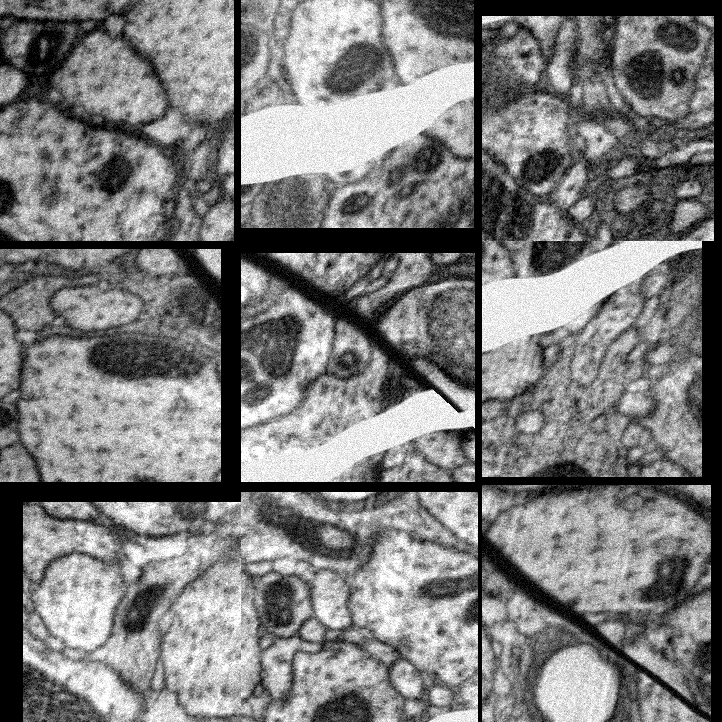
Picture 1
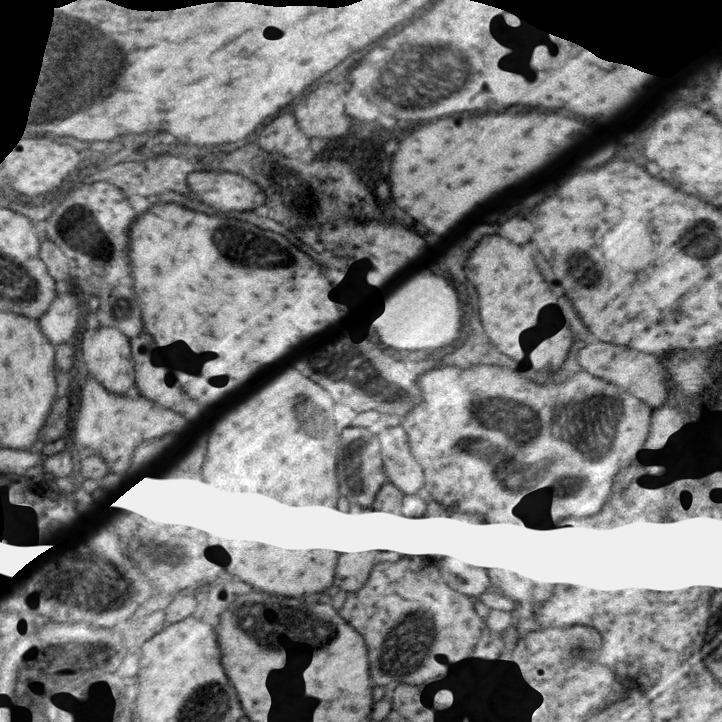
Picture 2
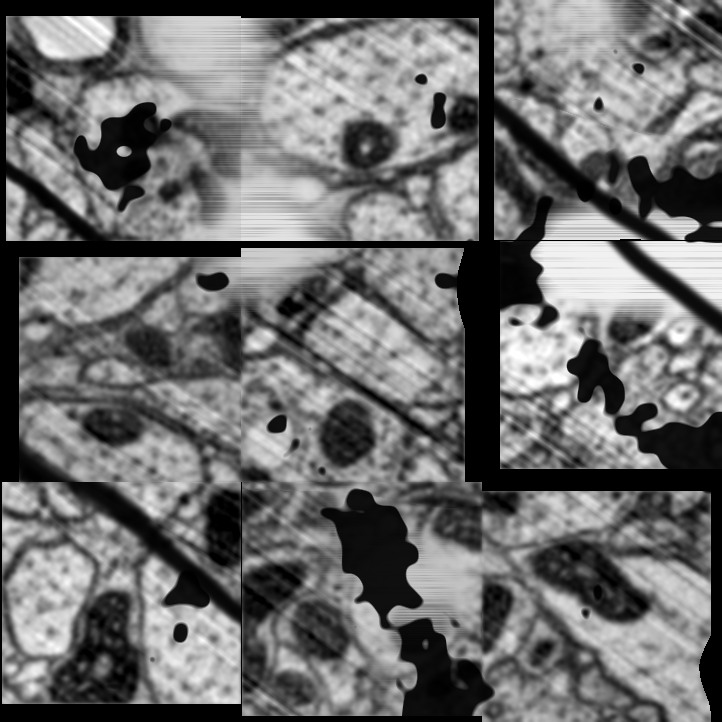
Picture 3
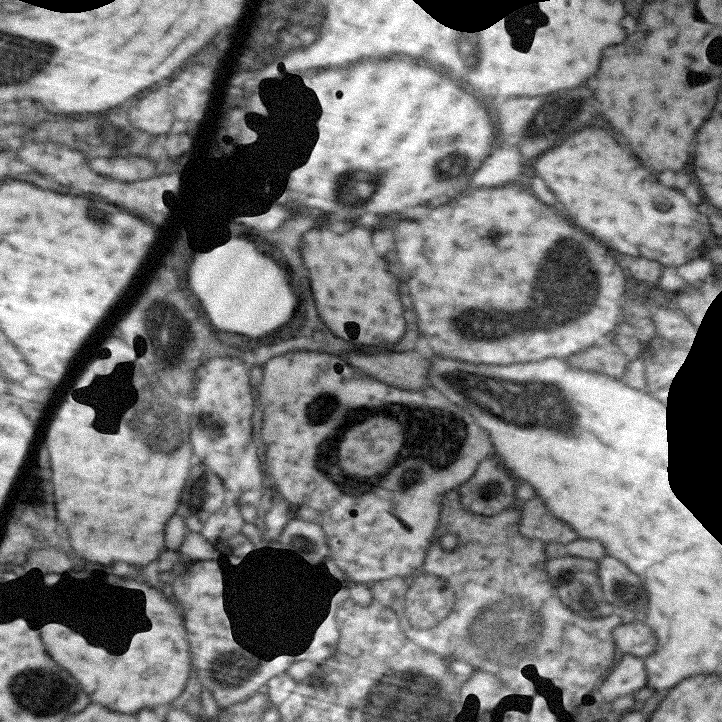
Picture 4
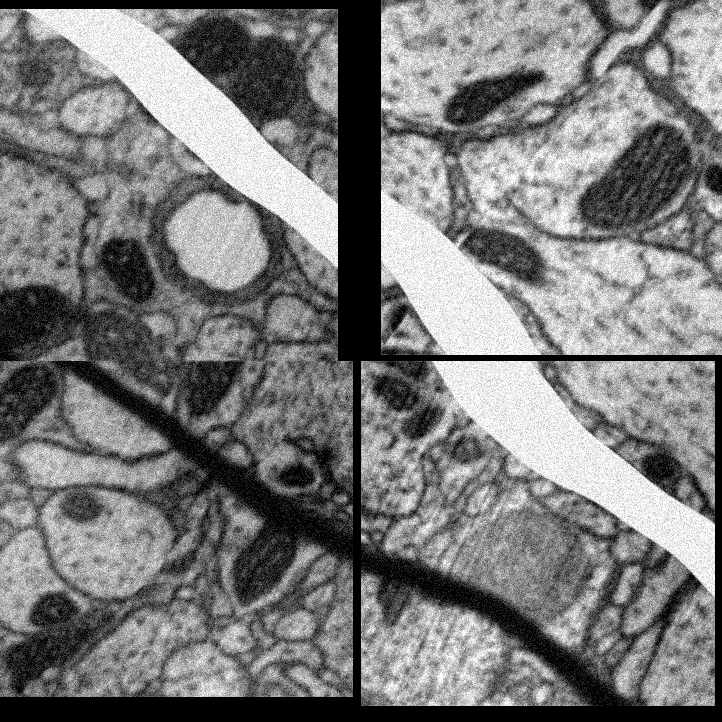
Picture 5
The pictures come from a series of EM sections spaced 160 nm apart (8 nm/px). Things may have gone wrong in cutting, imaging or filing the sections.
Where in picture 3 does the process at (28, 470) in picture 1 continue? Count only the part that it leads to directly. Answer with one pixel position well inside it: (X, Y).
(58, 490)

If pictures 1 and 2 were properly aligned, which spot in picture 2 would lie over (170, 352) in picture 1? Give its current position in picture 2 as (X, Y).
(293, 256)

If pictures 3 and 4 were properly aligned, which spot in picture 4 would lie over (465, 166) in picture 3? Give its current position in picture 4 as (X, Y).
(432, 227)

